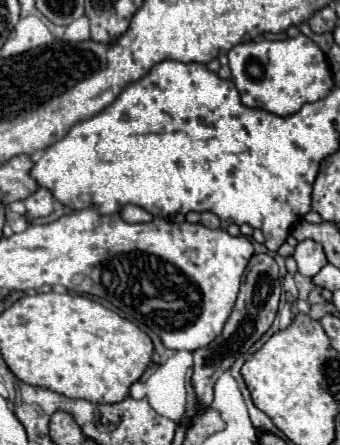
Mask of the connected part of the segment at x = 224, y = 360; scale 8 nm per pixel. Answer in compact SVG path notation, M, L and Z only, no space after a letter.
M258 253L252 255L242 285L238 293L238 301L222 329L222 333L208 345L200 347L192 353L194 357L194 373L192 373L192 387L196 391L196 399L200 407L210 407L212 403L212 387L216 379L230 369L230 365L238 359L240 353L246 353L272 325L276 311L278 311L278 299L280 299L280 273L278 273L278 263L274 261L272 255L268 253Z

